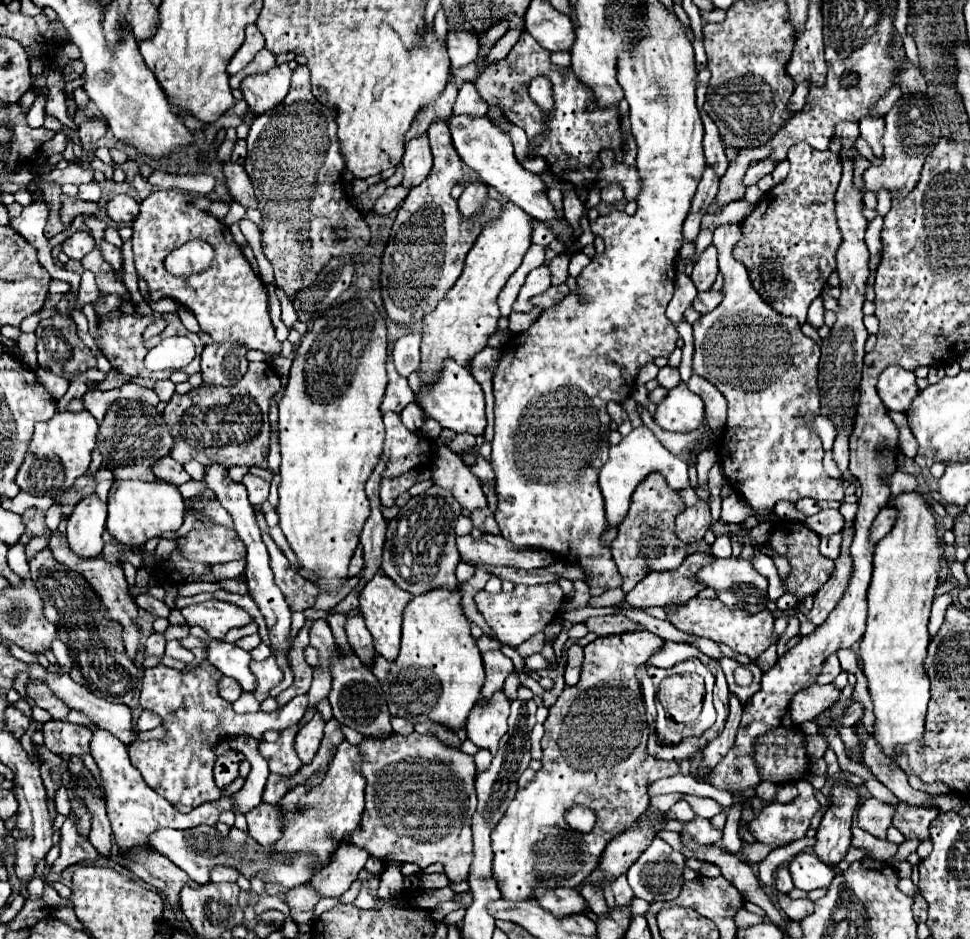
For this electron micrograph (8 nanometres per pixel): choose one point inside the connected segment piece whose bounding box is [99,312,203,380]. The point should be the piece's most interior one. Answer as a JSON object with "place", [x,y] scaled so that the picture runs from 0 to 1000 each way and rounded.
{"place":[126,363]}

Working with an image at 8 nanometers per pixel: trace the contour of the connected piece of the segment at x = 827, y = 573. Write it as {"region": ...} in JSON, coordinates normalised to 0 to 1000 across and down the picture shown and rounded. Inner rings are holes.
{"region":[[[818,554],[797,556],[791,577],[793,577],[795,586],[799,586],[801,590],[805,590],[813,596],[815,609],[813,609],[811,616],[807,616],[807,622],[809,622],[811,630],[822,637],[824,643],[832,635],[840,635],[842,628],[857,616],[857,611],[861,607],[861,599],[846,592],[846,588],[844,588],[844,571],[838,564],[834,564],[828,556],[818,556]]]}

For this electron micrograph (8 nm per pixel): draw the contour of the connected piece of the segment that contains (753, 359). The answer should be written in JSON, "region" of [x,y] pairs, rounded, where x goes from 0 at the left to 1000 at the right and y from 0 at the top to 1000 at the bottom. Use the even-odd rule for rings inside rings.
{"region":[[[745,239],[735,247],[735,260],[739,264],[741,290],[745,292],[745,322],[731,334],[723,337],[714,345],[716,381],[714,396],[727,400],[749,424],[749,458],[743,464],[739,483],[747,501],[749,513],[760,522],[768,535],[778,543],[782,556],[793,556],[797,539],[803,532],[822,535],[828,528],[840,532],[869,532],[869,515],[859,511],[848,501],[848,477],[842,462],[836,460],[836,449],[844,441],[844,413],[842,413],[842,388],[844,368],[832,360],[822,341],[797,332],[793,324],[776,311],[772,302],[770,285],[756,275],[756,262],[764,253],[762,239]]]}

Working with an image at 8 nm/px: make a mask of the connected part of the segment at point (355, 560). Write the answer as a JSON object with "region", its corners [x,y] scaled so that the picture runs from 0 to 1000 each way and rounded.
{"region":[[[368,581],[368,586],[366,586],[366,590],[364,590],[364,594],[362,594],[362,601],[360,601],[360,609],[362,609],[362,613],[366,613],[366,611],[370,611],[372,607],[374,607],[374,584],[372,581]]]}

